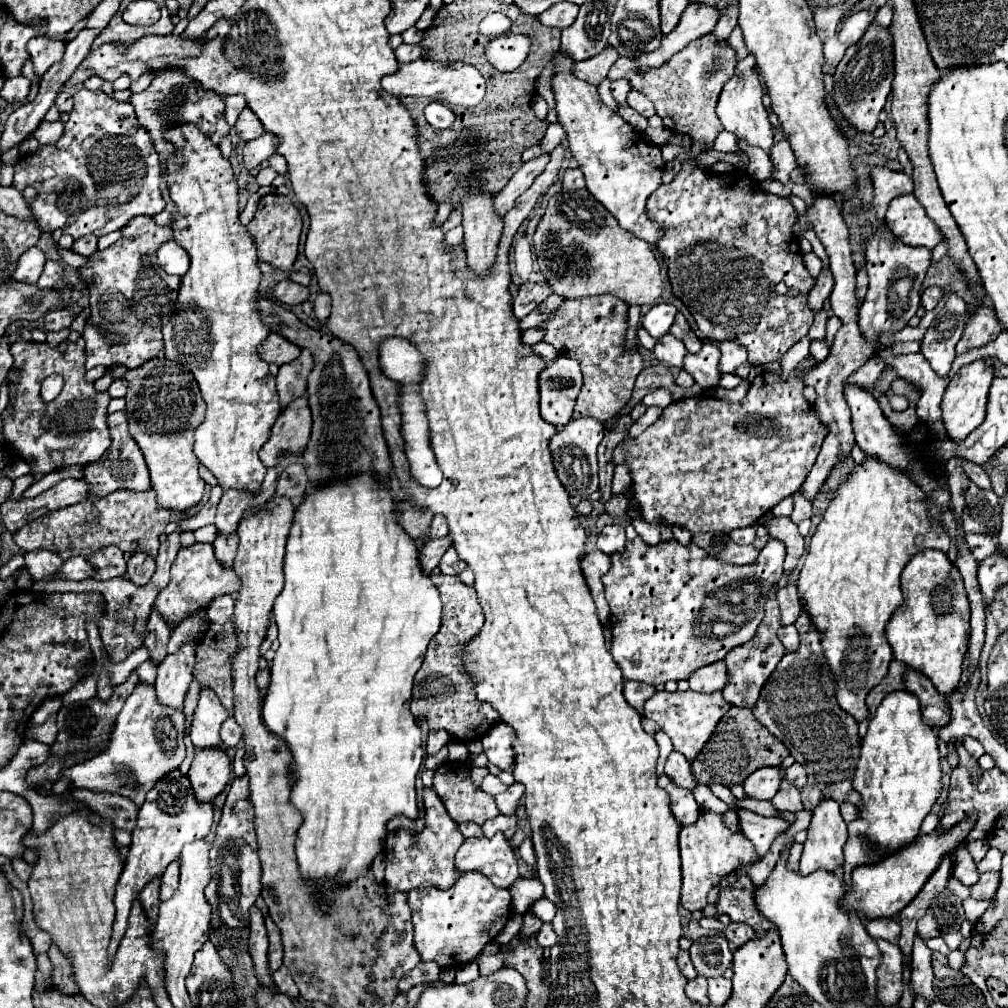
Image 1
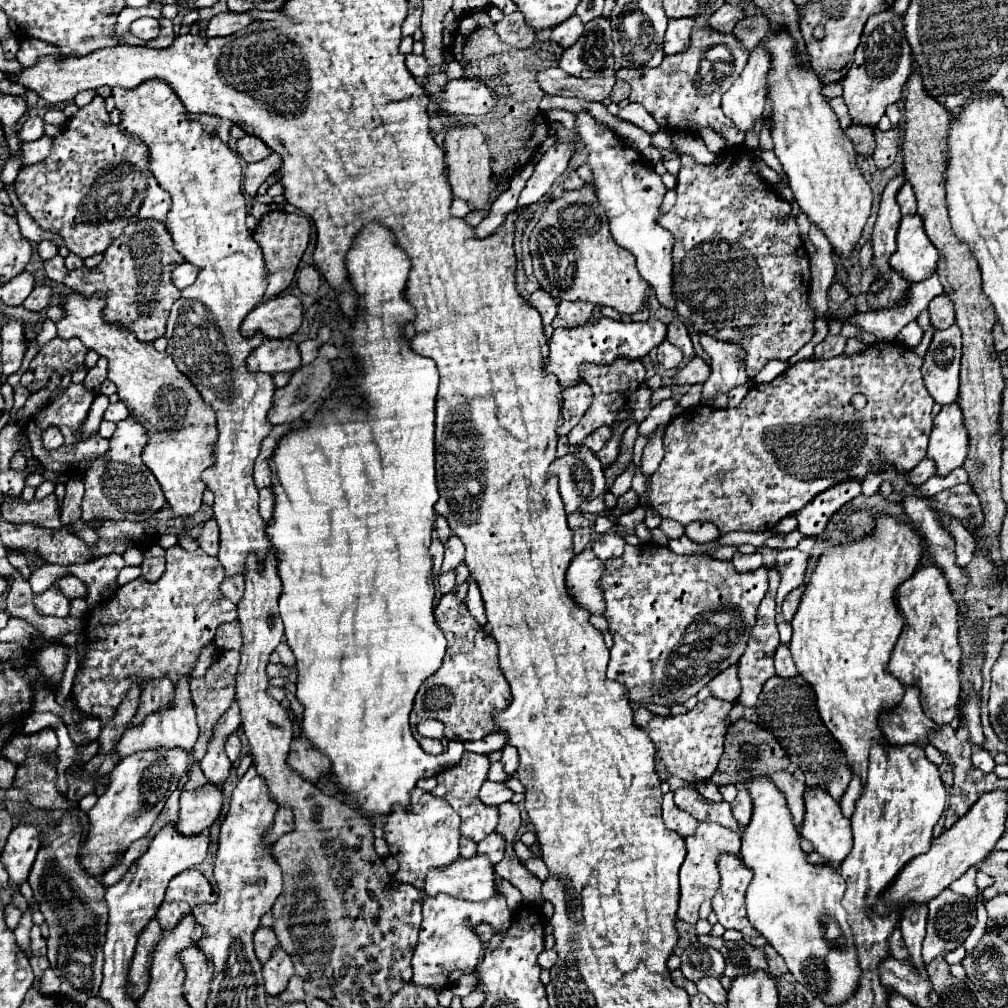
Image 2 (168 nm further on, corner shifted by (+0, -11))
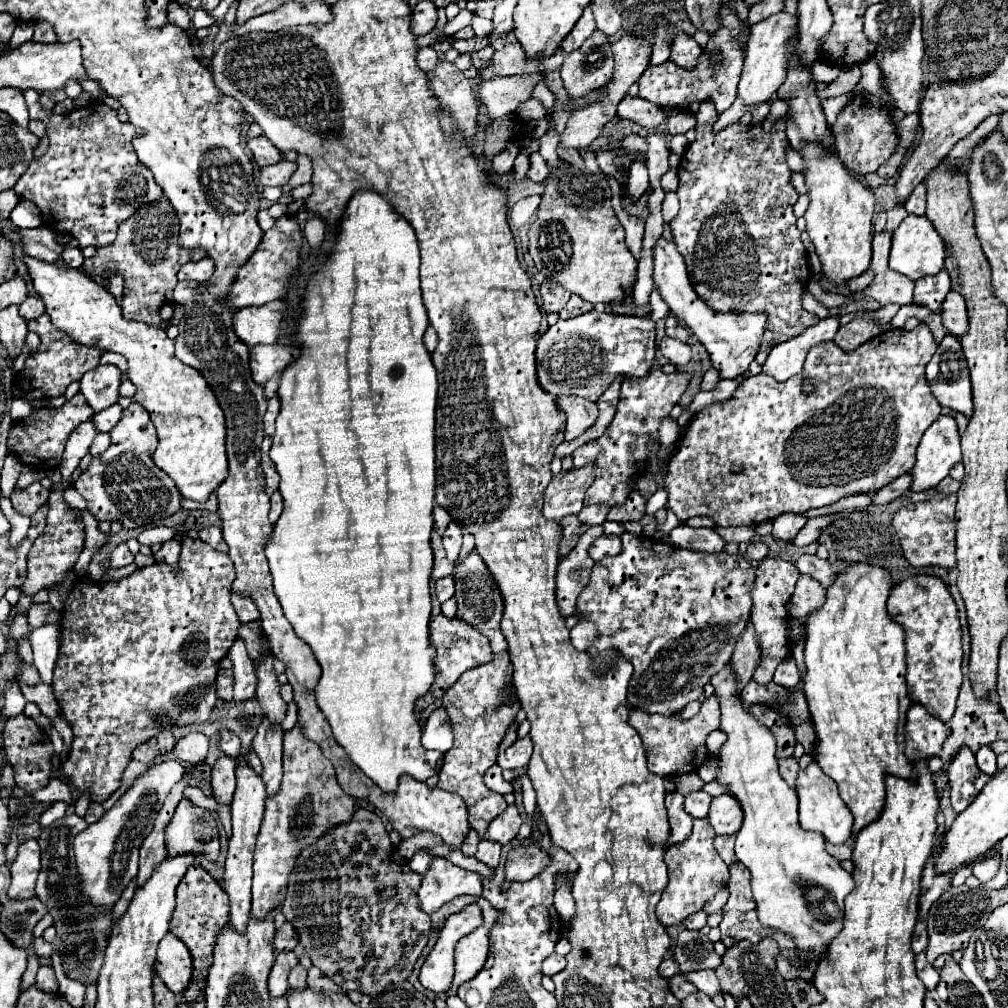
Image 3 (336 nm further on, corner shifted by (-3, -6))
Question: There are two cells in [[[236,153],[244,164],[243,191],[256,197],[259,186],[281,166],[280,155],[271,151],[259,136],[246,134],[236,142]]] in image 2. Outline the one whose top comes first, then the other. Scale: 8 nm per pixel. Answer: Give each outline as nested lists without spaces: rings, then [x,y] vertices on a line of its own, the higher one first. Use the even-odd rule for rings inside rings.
[[[246,134],[236,142],[236,153],[241,158],[242,164],[246,165],[267,158],[271,150],[259,136]]]
[[[271,151],[267,158],[247,163],[243,173],[243,191],[256,197],[259,186],[281,166],[280,155]]]

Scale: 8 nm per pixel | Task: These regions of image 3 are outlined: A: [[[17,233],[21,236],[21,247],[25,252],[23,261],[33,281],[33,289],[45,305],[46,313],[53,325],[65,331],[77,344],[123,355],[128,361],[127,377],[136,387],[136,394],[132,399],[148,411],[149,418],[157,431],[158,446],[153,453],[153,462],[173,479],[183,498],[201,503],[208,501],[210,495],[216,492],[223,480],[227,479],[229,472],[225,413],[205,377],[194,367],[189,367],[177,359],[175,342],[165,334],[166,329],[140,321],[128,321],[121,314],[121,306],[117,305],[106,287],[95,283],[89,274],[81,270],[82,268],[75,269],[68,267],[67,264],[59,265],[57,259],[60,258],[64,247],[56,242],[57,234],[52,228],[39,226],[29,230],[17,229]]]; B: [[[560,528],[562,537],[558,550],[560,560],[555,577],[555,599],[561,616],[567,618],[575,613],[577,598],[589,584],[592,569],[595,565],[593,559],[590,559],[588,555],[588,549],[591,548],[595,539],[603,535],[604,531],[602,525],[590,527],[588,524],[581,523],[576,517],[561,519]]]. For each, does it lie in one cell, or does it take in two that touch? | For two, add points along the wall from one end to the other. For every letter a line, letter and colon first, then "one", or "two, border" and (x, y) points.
A: two, border (25, 254), (48, 260), (56, 260)
B: two, border (589, 526), (580, 535), (575, 546), (560, 558)

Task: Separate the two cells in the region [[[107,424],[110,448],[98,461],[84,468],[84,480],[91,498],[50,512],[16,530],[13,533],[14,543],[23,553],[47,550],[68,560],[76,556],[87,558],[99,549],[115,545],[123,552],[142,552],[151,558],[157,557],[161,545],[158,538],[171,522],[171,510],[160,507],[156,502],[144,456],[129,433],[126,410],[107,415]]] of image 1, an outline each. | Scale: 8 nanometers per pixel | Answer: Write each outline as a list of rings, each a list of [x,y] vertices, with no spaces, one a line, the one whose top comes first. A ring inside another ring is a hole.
[[[126,410],[107,415],[107,424],[111,437],[110,448],[105,451],[105,454],[102,454],[102,457],[98,458],[98,461],[89,463],[84,468],[84,480],[88,485],[91,499],[100,499],[119,490],[133,490],[134,492],[151,490],[149,469],[147,469],[138,444],[130,436],[129,418]]]
[[[119,490],[100,499],[86,498],[80,503],[50,512],[47,516],[20,527],[13,533],[13,538],[23,553],[47,550],[58,553],[63,560],[76,556],[87,558],[110,545],[115,545],[115,548],[123,552],[142,552],[156,558],[161,545],[158,538],[164,534],[166,525],[170,522],[171,510],[157,504],[154,490]]]

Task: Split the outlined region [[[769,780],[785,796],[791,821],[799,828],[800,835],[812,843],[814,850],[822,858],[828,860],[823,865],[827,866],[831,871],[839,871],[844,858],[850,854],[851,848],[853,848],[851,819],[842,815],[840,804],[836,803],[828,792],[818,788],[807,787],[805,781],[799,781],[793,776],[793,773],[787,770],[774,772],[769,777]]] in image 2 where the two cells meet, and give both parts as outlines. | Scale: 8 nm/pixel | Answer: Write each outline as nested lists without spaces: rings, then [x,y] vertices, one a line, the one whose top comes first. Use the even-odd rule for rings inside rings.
[[[787,770],[774,772],[774,774],[769,777],[769,780],[771,780],[775,788],[778,788],[780,793],[785,796],[791,821],[800,829],[805,816],[805,781],[799,781],[793,776],[793,773]]]
[[[805,787],[804,791],[805,816],[799,833],[803,838],[809,840],[822,858],[828,862],[823,864],[831,871],[839,871],[844,858],[850,854],[853,848],[853,837],[851,832],[851,819],[843,816],[839,803],[833,800],[828,792],[822,789]]]

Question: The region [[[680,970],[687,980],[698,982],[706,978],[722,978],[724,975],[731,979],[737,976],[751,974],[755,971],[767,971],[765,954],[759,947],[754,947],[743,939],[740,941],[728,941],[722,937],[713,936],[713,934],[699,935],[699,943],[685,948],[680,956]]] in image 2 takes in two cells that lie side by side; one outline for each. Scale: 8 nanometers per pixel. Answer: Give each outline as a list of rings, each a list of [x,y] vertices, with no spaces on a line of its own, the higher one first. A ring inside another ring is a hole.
[[[708,933],[699,935],[699,943],[720,951],[726,961],[724,975],[728,978],[736,979],[737,976],[751,972],[767,971],[768,965],[763,951],[743,939],[731,942]]]
[[[702,943],[685,948],[680,956],[680,970],[687,980],[698,982],[706,978],[722,978],[726,961],[719,950]]]

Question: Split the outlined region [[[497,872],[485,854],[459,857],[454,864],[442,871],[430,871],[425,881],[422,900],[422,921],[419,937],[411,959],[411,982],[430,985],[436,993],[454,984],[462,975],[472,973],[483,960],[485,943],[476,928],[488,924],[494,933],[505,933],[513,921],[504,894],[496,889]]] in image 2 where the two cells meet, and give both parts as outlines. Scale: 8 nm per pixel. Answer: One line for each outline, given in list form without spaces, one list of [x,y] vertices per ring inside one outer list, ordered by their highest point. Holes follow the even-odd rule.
[[[485,854],[459,857],[442,871],[430,871],[426,876],[425,895],[447,894],[469,902],[484,902],[498,895],[497,872]]]
[[[502,893],[484,902],[469,902],[447,894],[425,895],[422,900],[419,937],[411,959],[411,982],[430,985],[430,988],[439,993],[462,975],[472,973],[482,962],[485,953],[485,943],[476,933],[476,928],[488,924],[494,933],[505,933],[512,924],[513,915],[507,906],[506,896]]]

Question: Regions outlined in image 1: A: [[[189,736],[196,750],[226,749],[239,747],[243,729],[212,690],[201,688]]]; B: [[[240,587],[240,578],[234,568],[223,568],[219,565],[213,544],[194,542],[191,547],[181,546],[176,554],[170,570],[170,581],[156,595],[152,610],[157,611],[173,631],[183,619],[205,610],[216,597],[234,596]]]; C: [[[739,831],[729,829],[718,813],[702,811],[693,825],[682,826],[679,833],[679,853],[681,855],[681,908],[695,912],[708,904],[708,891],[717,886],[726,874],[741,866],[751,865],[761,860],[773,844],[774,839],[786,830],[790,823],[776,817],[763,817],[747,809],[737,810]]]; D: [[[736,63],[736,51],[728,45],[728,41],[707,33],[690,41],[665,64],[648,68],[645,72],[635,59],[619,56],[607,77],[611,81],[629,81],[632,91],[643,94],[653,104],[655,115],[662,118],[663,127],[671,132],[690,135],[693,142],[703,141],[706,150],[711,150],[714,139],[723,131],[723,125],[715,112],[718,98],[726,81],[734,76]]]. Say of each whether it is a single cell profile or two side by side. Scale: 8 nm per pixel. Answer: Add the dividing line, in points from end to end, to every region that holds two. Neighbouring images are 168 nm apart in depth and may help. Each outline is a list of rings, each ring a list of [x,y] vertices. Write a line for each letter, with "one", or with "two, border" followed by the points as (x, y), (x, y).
A: two, border (231, 716), (220, 726), (219, 730), (220, 740), (224, 748)
B: one
C: two, border (739, 831), (753, 844), (755, 852), (760, 856)
D: one

